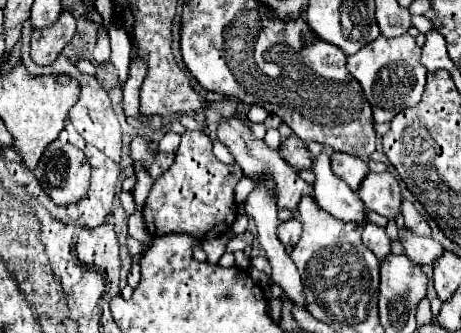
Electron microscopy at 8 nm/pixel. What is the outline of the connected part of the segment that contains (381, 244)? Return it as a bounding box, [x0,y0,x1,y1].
[361,223,391,259]

